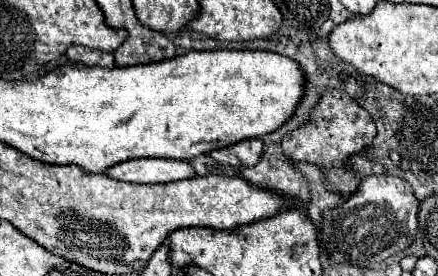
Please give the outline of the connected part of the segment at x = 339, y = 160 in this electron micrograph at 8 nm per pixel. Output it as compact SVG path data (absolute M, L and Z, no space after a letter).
M331 89L323 93L319 107L311 115L311 121L295 135L283 139L283 153L295 161L307 161L319 165L329 179L327 183L329 189L341 191L343 195L353 195L359 187L359 181L351 173L343 171L343 163L353 153L367 147L373 141L373 137L375 137L375 123L371 121L371 115L365 109L361 109L347 93Z

